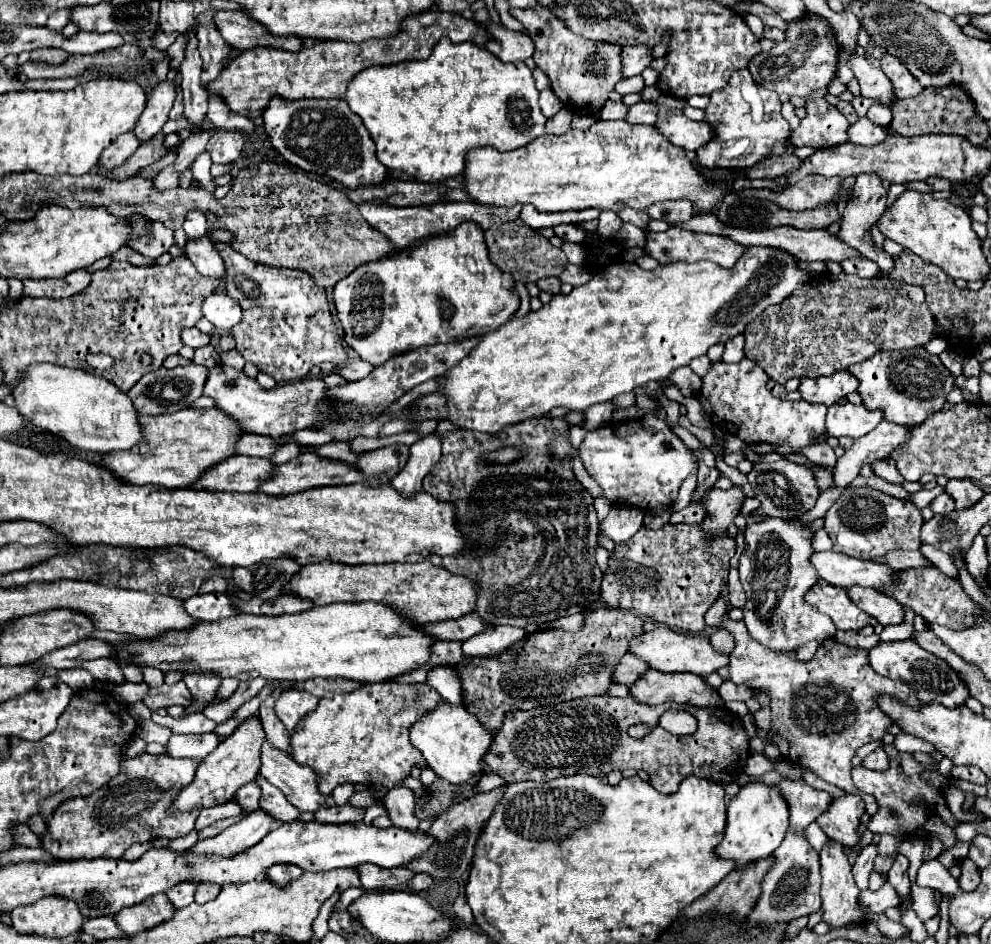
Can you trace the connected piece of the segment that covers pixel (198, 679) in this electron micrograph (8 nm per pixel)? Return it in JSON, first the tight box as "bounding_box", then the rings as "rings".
{"bounding_box":[183,672,221,716],"rings":[[[203,672],[203,674],[185,674],[183,682],[187,684],[187,688],[193,696],[193,704],[185,706],[185,714],[183,714],[183,716],[189,716],[189,714],[195,714],[195,712],[203,712],[203,708],[209,706],[209,702],[217,694],[221,680],[219,680],[219,676]]]}

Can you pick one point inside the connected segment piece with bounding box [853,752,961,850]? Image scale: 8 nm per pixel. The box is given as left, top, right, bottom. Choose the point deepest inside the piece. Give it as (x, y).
(920, 809)

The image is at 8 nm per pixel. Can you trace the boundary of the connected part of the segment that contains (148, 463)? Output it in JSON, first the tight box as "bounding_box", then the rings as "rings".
{"bounding_box":[103,408,241,488],"rings":[[[185,408],[173,414],[139,416],[139,424],[141,424],[141,434],[143,434],[141,444],[135,444],[131,450],[125,450],[125,452],[111,452],[109,456],[103,456],[103,468],[109,468],[113,476],[117,476],[117,480],[127,482],[127,484],[165,484],[167,488],[187,488],[205,470],[233,456],[235,442],[241,434],[237,424],[217,408],[211,408],[211,410]]]}

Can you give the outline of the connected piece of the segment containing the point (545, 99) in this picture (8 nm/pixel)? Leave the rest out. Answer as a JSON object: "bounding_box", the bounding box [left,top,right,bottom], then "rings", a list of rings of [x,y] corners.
{"bounding_box":[539,88,563,118],"rings":[[[545,88],[545,90],[541,90],[539,104],[541,104],[541,110],[543,110],[543,114],[545,114],[547,118],[555,116],[555,114],[557,114],[557,112],[563,108],[561,100],[557,100],[557,96],[553,94],[553,90],[551,90],[551,88]]]}

